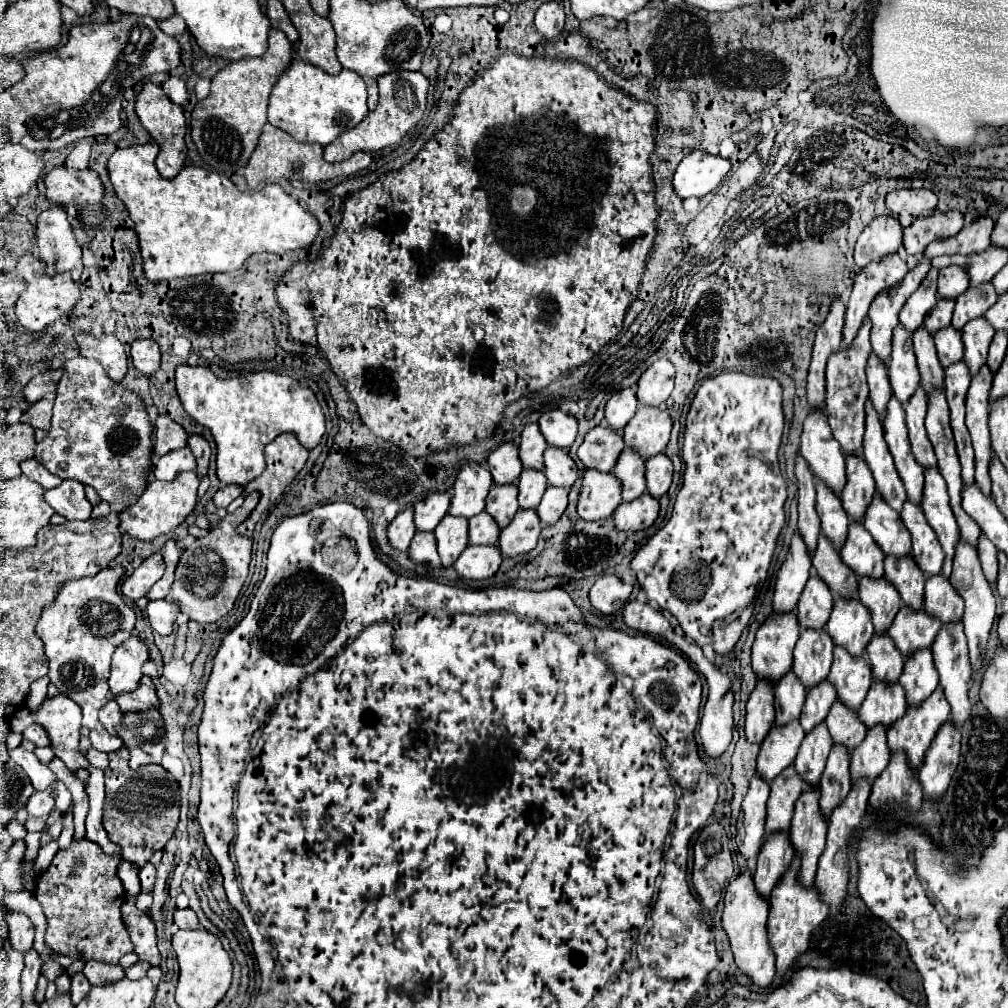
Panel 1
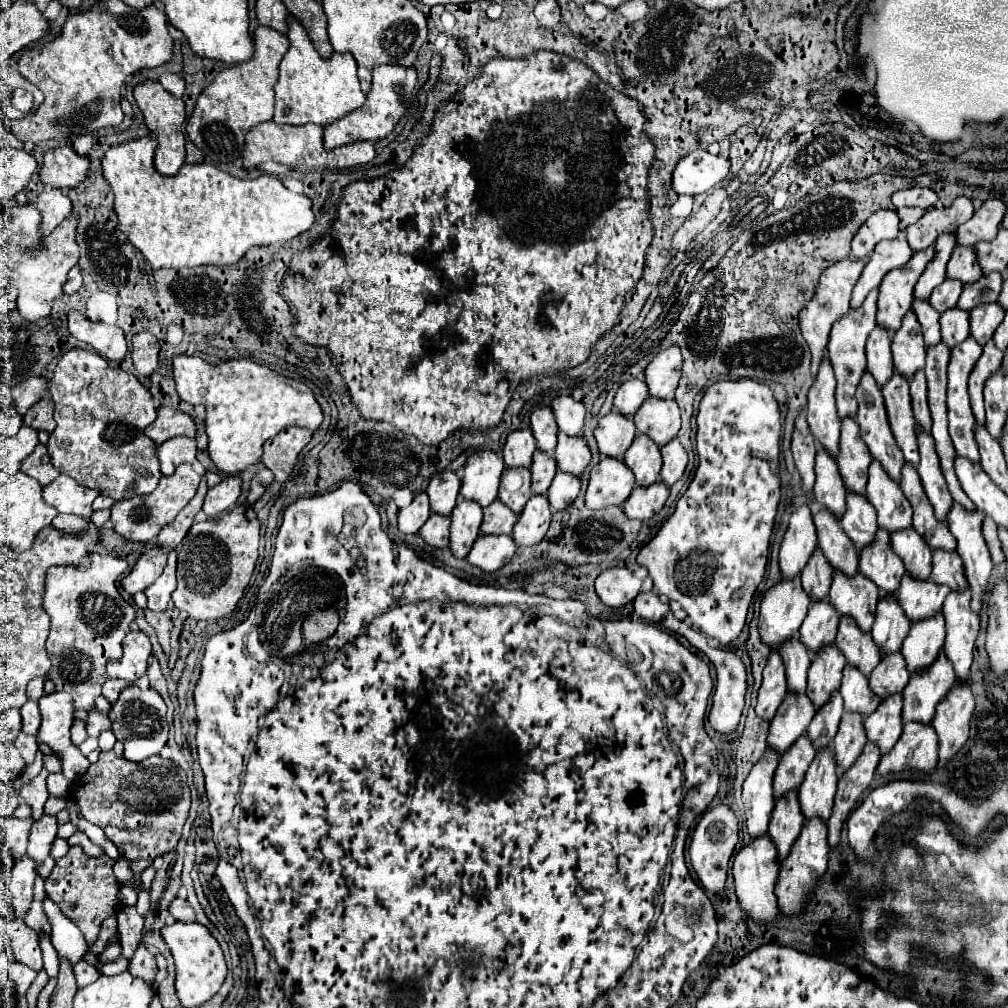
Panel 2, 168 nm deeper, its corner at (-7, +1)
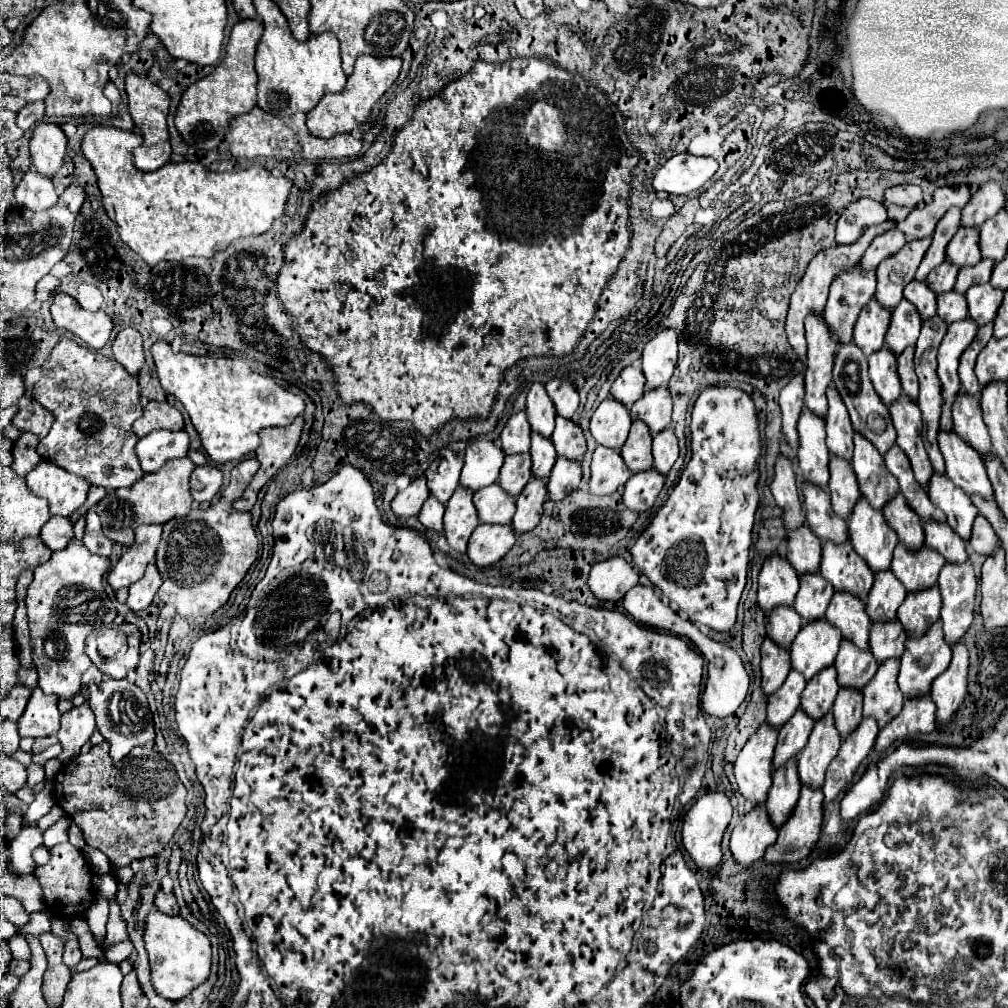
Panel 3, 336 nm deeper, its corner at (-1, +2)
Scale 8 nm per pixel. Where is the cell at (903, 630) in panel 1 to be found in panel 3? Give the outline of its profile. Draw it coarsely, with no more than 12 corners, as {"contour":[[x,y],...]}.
{"contour":[[898,542],[890,568],[912,592],[934,586],[944,558]]}

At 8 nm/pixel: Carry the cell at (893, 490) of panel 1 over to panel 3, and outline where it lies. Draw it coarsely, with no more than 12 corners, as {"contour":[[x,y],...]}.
{"contour":[[850,342],[834,354],[834,384],[852,426],[880,454],[896,442],[888,408]]}

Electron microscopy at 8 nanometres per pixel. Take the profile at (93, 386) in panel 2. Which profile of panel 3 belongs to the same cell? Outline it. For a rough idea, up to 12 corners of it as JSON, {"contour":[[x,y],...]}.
{"contour":[[64,338],[32,398],[40,458],[108,492],[144,476],[140,388]]}

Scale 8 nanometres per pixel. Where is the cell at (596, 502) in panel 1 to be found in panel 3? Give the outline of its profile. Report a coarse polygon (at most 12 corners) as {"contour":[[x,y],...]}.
{"contour":[[598,446],[590,492],[612,494],[632,476],[618,450]]}

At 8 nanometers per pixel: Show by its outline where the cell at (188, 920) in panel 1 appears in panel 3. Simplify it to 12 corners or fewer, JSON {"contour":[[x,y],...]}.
{"contour":[[156,894],[154,904],[168,916],[178,914],[174,894]]}

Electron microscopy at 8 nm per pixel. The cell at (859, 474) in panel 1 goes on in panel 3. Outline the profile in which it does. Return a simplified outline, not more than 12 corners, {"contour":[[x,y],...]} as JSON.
{"contour":[[828,386],[828,436],[834,456],[852,460],[854,430],[838,390]]}

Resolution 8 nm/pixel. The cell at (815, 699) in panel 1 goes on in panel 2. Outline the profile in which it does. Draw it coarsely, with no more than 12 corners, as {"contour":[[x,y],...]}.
{"contour":[[834,645],[814,655],[806,695],[826,705],[842,683],[846,659]]}

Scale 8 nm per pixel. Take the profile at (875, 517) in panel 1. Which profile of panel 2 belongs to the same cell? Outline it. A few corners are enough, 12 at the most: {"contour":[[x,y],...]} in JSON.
{"contour":[[872,461],[866,499],[878,513],[878,527],[896,533],[912,519],[912,507]]}

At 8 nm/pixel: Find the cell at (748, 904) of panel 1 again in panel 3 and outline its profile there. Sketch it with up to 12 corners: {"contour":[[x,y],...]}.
{"contour":[[764,806],[752,808],[732,830],[734,860],[760,860],[778,830]]}

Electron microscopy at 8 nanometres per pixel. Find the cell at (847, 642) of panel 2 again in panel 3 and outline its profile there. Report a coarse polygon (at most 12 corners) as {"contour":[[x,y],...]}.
{"contour":[[834,592],[826,620],[868,650],[864,602]]}

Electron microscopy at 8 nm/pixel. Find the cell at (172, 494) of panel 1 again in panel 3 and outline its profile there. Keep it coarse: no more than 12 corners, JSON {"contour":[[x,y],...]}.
{"contour":[[190,458],[168,460],[96,514],[108,540],[132,546],[142,524],[188,514]]}

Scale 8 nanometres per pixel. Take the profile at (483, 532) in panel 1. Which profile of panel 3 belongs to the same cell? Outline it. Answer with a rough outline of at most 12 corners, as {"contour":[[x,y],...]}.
{"contour":[[498,482],[474,492],[480,522],[510,524],[514,498]]}

